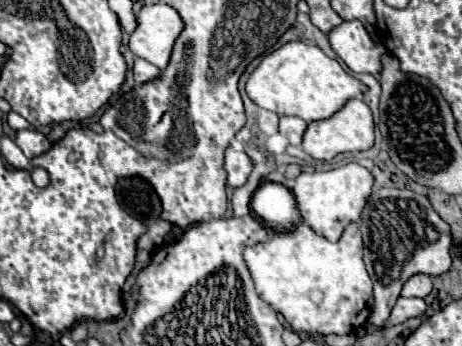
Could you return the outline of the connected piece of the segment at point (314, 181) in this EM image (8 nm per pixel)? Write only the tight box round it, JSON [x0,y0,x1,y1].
[293,162,373,242]

